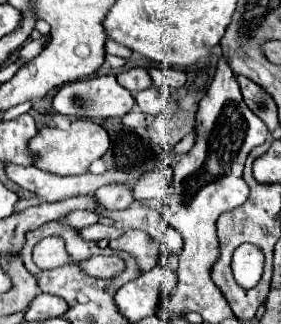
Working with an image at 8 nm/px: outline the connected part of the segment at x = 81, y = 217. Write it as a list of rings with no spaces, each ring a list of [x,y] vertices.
[[[75,211],[75,213],[67,215],[67,217],[63,217],[63,223],[67,221],[67,225],[71,225],[75,229],[83,229],[87,225],[97,223],[97,219],[99,219],[99,215],[91,215],[91,211]]]

